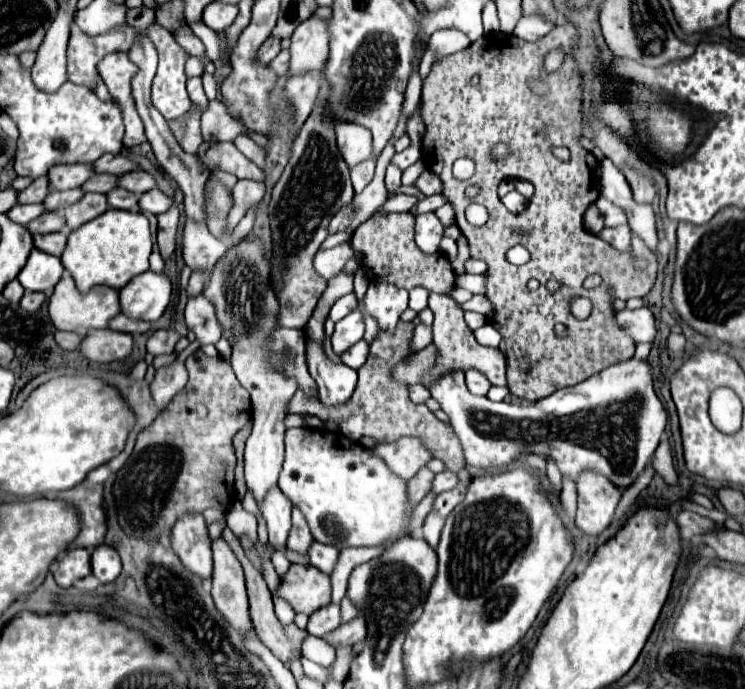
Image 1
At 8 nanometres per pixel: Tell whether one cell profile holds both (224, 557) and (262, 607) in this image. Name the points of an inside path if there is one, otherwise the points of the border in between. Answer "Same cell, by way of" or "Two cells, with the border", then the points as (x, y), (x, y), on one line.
Two cells, with the border (222, 536), (242, 565), (249, 602), (249, 615), (250, 620), (253, 622), (252, 631)

